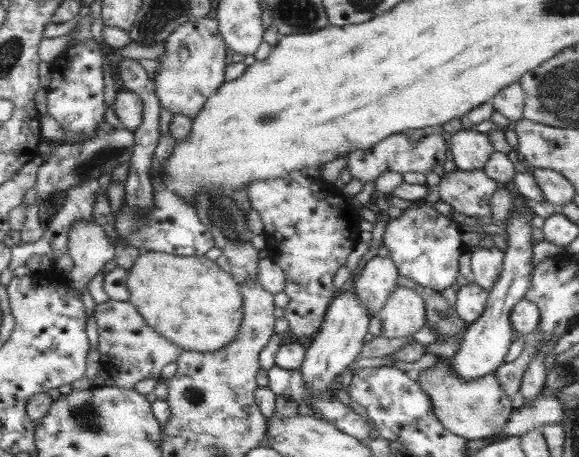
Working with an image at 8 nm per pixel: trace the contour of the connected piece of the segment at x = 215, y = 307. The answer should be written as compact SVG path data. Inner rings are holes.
M147 251L129 271L131 302L143 313L148 322L158 332L168 336L177 345L189 351L215 353L231 345L241 335L245 321L245 294L241 292L241 283L226 267L221 267L217 260L205 256L173 255L165 252Z

